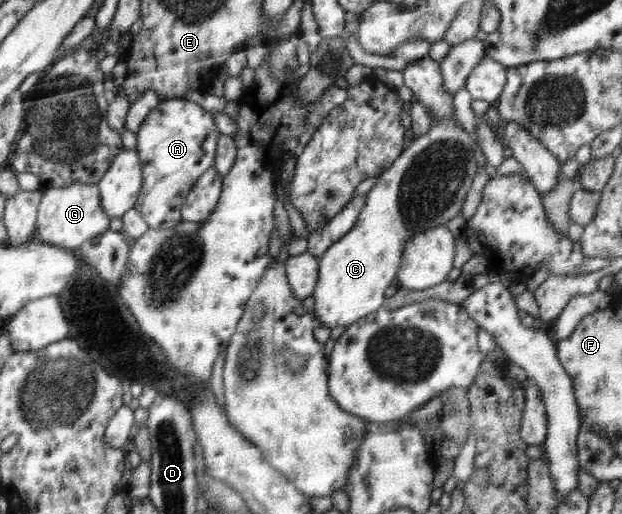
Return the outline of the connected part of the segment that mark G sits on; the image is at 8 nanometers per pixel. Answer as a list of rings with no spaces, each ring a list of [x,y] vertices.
[[[75,183],[63,189],[51,188],[42,192],[36,217],[35,239],[78,252],[82,243],[109,230],[109,217],[101,207],[98,185]]]

